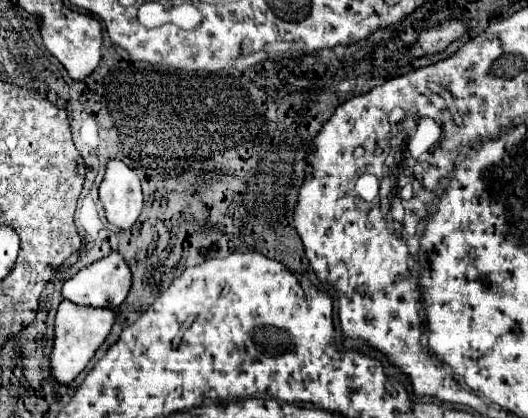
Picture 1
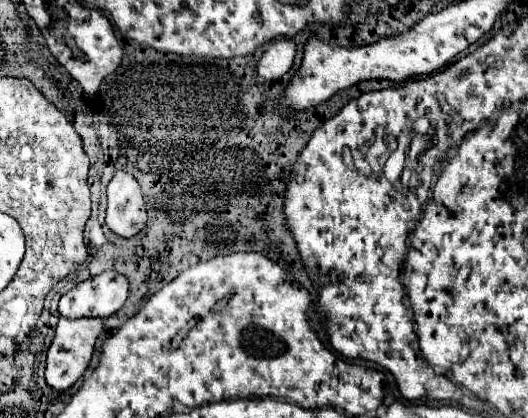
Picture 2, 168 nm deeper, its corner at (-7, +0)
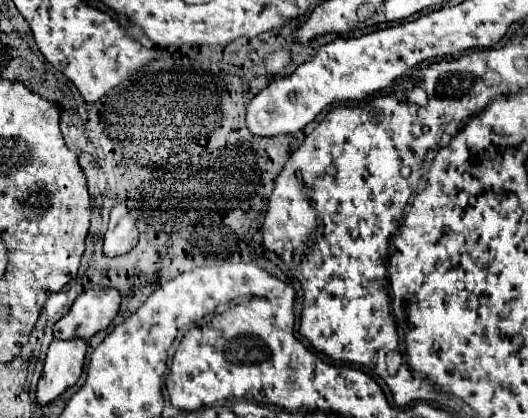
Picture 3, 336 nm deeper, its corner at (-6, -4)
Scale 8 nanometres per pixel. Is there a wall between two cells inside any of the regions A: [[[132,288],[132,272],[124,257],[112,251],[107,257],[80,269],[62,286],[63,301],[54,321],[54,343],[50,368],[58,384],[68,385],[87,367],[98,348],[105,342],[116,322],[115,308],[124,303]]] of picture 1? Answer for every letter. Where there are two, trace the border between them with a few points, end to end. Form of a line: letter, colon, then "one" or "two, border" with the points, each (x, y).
A: two, border (63, 300), (66, 299), (89, 306), (100, 307), (104, 305), (114, 308)

